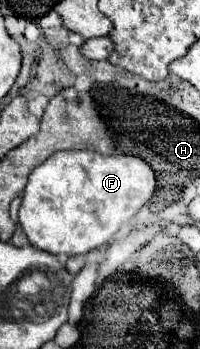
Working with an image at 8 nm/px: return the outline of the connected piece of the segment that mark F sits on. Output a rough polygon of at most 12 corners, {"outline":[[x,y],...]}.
{"outline":[[63,150],[19,224],[49,254],[111,244],[157,190],[137,156]]}

